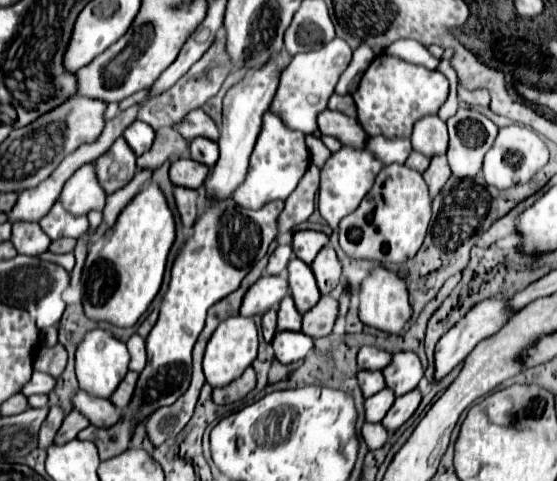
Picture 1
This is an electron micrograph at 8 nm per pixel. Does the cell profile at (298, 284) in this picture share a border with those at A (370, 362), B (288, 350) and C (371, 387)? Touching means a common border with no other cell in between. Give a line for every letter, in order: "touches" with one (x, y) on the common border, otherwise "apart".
A: apart
B: apart
C: apart

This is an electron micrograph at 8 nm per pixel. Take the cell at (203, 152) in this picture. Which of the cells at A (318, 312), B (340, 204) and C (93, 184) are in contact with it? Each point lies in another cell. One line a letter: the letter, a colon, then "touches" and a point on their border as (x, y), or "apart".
A: apart
B: apart
C: apart

